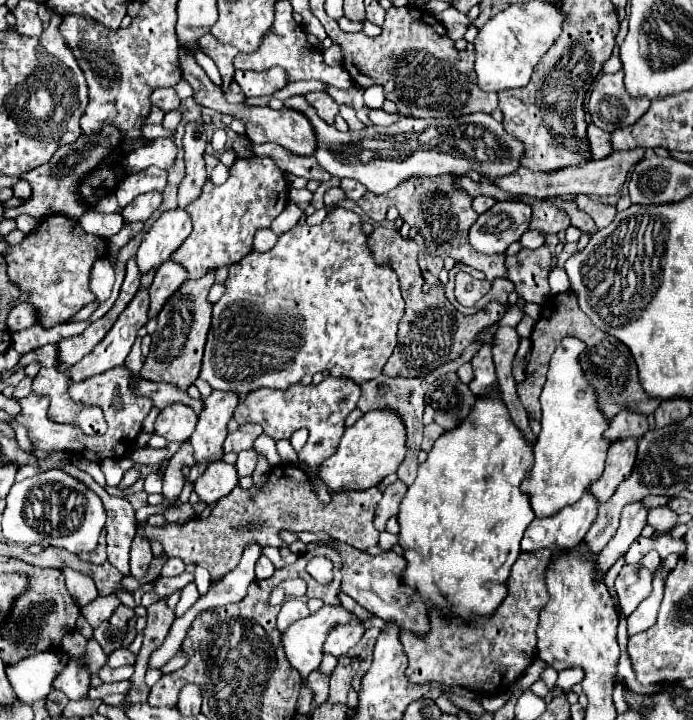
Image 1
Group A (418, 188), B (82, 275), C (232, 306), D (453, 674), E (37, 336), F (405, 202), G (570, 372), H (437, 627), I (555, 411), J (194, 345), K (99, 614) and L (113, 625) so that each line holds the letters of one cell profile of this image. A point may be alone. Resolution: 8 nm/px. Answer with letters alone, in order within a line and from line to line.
A F
B
C
D H
E
G I
J
K
L

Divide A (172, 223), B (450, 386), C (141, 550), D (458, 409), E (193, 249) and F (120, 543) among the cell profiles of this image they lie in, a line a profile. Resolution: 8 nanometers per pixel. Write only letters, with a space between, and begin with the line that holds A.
A
B D
C
E
F

